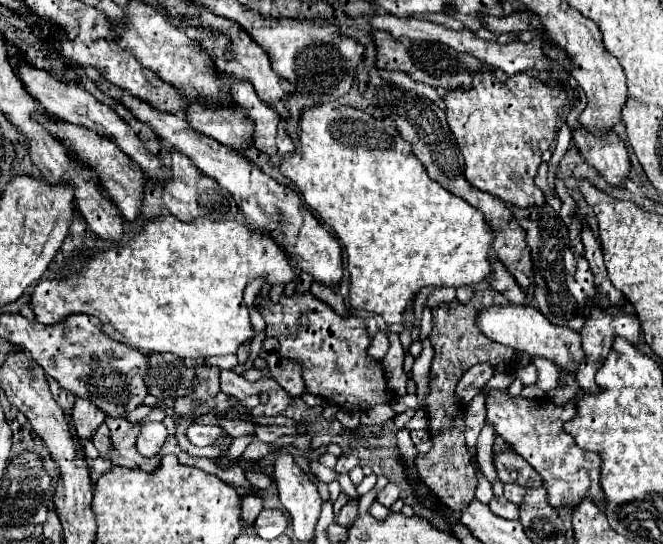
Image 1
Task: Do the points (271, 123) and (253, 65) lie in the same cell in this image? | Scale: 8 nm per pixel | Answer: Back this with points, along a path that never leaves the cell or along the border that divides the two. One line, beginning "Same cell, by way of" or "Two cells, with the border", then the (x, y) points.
Two cells, with the border (222, 73), (232, 74), (241, 82), (250, 82), (254, 86), (257, 96), (262, 101), (267, 102), (267, 104), (273, 105), (285, 122)

